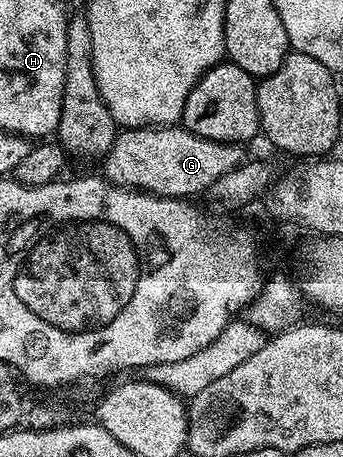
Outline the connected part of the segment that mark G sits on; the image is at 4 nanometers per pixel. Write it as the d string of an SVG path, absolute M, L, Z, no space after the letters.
M184 125L156 128L125 128L103 156L104 177L119 185L160 194L162 198L188 199L188 194L208 191L209 186L246 161L242 147L235 142L216 142L195 136Z

